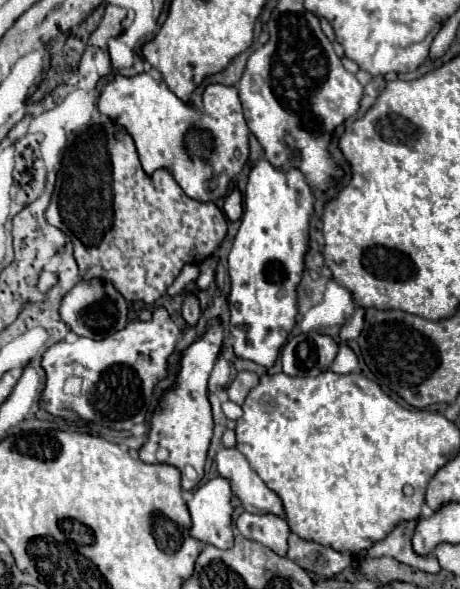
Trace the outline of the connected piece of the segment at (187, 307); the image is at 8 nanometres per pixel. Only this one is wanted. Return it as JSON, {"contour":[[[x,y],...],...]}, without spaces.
{"contour":[[[194,294],[186,296],[184,300],[184,306],[182,306],[182,318],[186,320],[188,326],[196,326],[198,318],[200,318],[200,306],[198,306],[198,300]]]}

